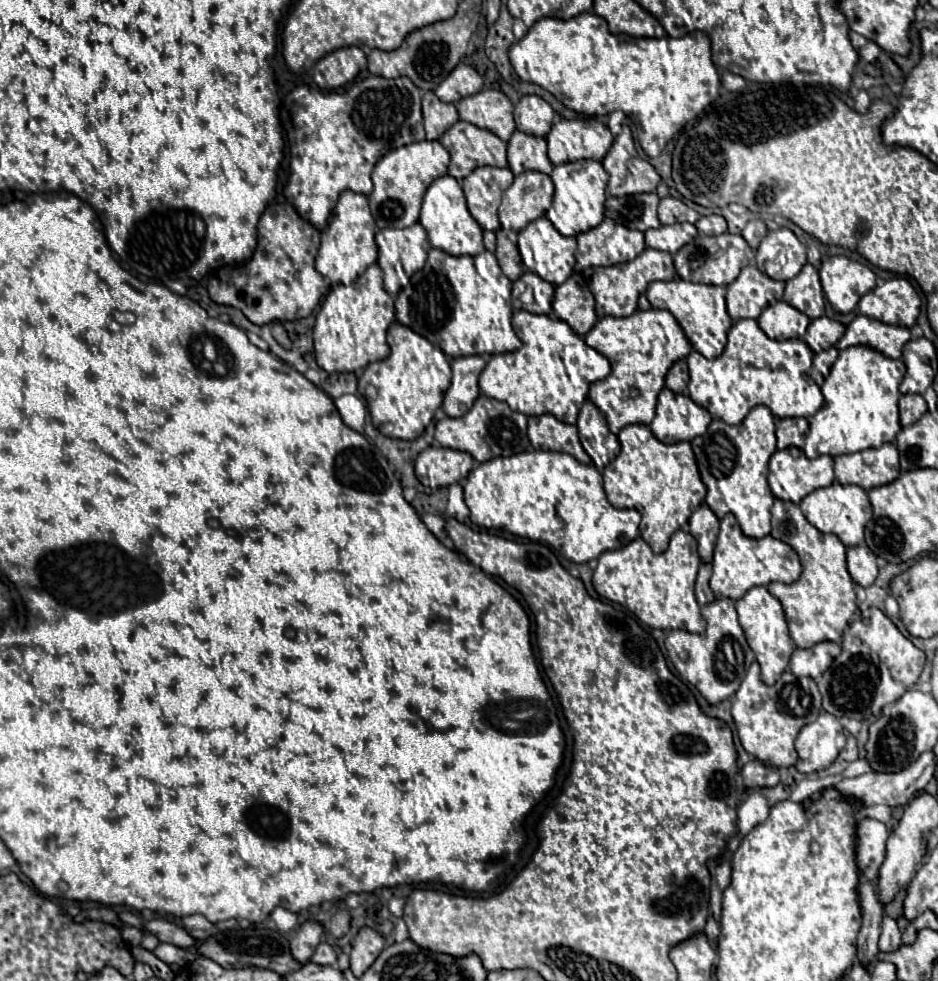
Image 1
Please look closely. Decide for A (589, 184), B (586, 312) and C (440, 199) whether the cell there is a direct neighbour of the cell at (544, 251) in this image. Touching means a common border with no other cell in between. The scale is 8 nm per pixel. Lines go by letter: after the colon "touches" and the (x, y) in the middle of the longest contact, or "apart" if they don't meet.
A: touches (556, 228)
B: touches (565, 280)
C: apart

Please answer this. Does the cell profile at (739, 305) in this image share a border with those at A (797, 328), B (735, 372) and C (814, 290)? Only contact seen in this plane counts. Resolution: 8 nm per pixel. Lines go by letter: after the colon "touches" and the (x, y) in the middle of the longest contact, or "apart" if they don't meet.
A: touches (767, 306)
B: touches (745, 318)
C: touches (783, 290)

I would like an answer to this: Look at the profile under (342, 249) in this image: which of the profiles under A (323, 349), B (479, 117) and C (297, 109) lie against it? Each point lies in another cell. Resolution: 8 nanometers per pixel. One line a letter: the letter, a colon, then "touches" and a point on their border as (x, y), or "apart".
A: touches (357, 278)
B: apart
C: touches (338, 199)

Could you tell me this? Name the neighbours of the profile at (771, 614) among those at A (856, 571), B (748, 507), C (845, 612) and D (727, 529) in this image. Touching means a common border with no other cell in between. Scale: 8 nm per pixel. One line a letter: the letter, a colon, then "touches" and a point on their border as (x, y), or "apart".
A: apart
B: apart
C: touches (784, 614)
D: touches (748, 589)

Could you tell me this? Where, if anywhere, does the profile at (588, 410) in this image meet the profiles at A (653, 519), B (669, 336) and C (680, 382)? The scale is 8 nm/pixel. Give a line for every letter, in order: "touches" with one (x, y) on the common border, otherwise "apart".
A: touches (616, 455)
B: touches (603, 415)
C: apart

